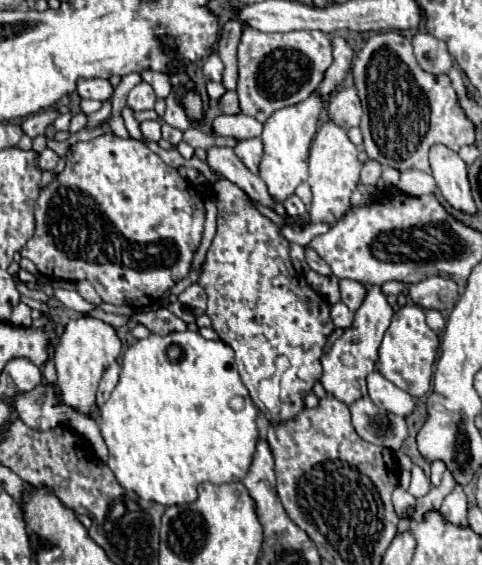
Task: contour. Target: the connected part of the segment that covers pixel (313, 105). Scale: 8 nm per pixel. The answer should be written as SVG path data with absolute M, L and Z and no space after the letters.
M334 89L330 95L318 95L312 93L312 97L304 99L302 103L296 103L292 107L278 109L266 123L264 123L264 133L262 133L262 143L264 143L264 159L260 163L260 177L268 185L270 195L284 203L286 197L294 193L294 189L308 179L308 151L312 137L316 135L318 129L318 115L324 107L324 103L336 95L338 89Z

